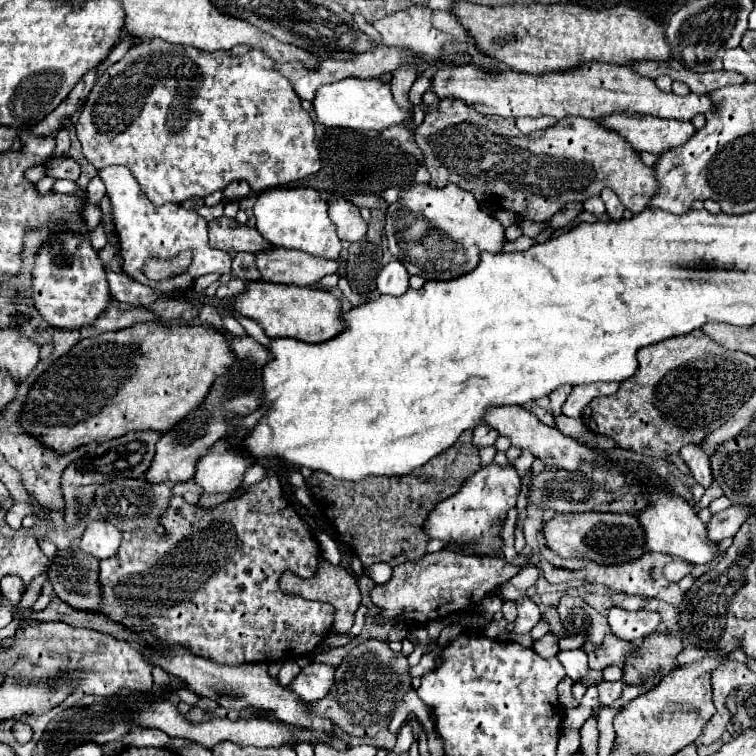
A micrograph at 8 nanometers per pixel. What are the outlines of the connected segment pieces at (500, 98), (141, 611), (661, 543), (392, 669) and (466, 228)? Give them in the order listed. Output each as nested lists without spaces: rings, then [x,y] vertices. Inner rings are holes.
[[[473,64],[449,68],[443,66],[433,76],[433,92],[439,98],[459,98],[467,102],[477,112],[485,116],[497,114],[503,118],[519,118],[519,116],[553,116],[563,120],[567,116],[581,116],[581,118],[605,118],[617,112],[637,112],[649,114],[657,118],[675,118],[675,120],[691,120],[697,114],[715,112],[713,100],[703,94],[687,94],[677,96],[673,92],[663,92],[655,86],[653,80],[637,74],[627,66],[617,64],[583,64],[577,70],[569,72],[553,72],[543,76],[521,74],[521,72],[497,72],[489,74],[479,70]]]
[[[267,466],[267,470],[269,476],[251,486],[247,494],[213,508],[193,506],[187,504],[183,496],[173,496],[165,516],[161,516],[167,536],[137,536],[137,532],[125,532],[117,556],[101,560],[99,570],[103,610],[109,618],[133,632],[151,632],[165,642],[185,644],[191,652],[219,664],[275,662],[305,656],[319,648],[333,626],[335,608],[279,588],[279,578],[285,570],[295,572],[299,578],[311,578],[317,572],[319,544],[309,526],[283,496],[279,482],[281,470],[271,466]]]
[[[657,484],[657,488],[653,488],[651,496],[655,498],[655,502],[639,514],[649,550],[669,554],[669,556],[681,558],[691,564],[707,564],[719,554],[719,546],[709,540],[707,526],[699,520],[693,506],[689,506],[685,500],[675,498],[669,492],[665,492],[661,488],[661,484]]]
[[[367,640],[355,646],[345,662],[335,672],[335,682],[323,700],[311,704],[311,710],[319,716],[327,716],[345,734],[371,738],[381,728],[389,726],[395,712],[395,704],[411,690],[411,678],[407,676],[407,658],[391,652],[385,642]]]
[[[417,184],[387,208],[385,238],[389,252],[399,258],[409,274],[423,276],[425,280],[453,280],[479,264],[479,252],[501,252],[505,228],[495,216],[483,212],[475,196],[463,188],[449,184],[437,190]]]

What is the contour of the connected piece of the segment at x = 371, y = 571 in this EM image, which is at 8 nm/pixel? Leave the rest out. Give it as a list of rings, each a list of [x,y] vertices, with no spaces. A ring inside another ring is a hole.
[[[373,564],[369,568],[363,566],[363,574],[367,574],[375,584],[385,584],[391,578],[391,566],[389,564]]]

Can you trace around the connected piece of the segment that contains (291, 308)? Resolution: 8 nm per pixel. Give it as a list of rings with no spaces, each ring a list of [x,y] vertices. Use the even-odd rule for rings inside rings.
[[[249,282],[247,292],[229,300],[237,312],[259,322],[269,338],[295,338],[303,342],[331,340],[341,332],[341,302],[337,296],[317,288],[301,288],[293,284]]]

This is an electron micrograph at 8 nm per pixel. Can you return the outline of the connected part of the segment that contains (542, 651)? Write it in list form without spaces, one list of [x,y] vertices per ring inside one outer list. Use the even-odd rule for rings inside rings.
[[[545,634],[543,638],[533,642],[533,650],[543,658],[553,658],[559,652],[559,638],[555,634]]]

